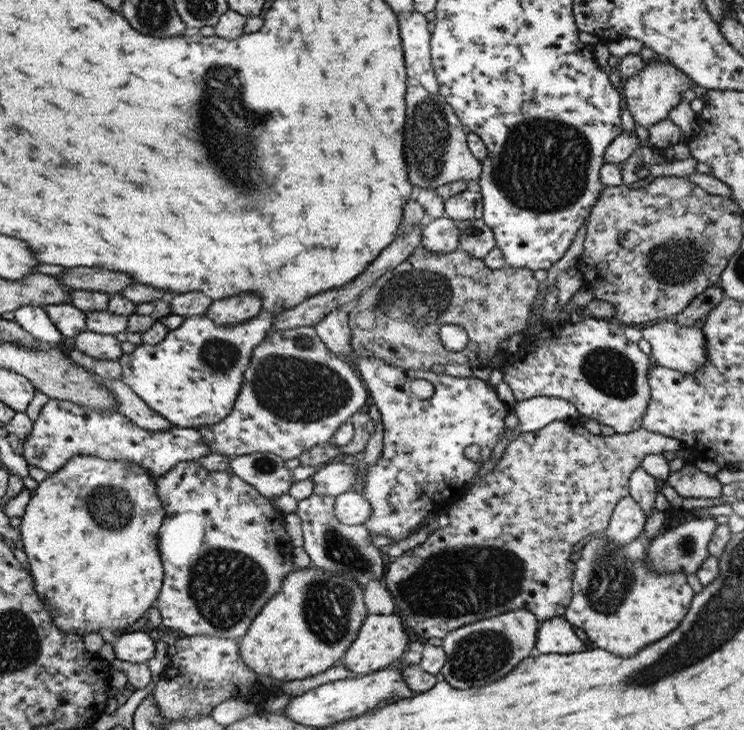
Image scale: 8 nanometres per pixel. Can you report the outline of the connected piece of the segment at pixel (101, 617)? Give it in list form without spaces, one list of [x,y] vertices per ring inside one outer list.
[[[76,454],[66,462],[61,470],[50,473],[46,479],[38,483],[36,489],[32,490],[33,496],[30,497],[28,508],[25,509],[25,513],[21,517],[18,530],[21,533],[23,550],[27,554],[37,592],[46,600],[50,613],[54,616],[54,622],[62,631],[100,634],[102,628],[110,628],[113,632],[120,633],[121,630],[128,628],[128,624],[132,624],[146,615],[150,607],[155,606],[158,597],[161,596],[163,583],[163,564],[160,551],[158,551],[158,536],[159,529],[164,522],[164,507],[162,507],[162,501],[158,497],[155,480],[156,478],[150,475],[141,464],[135,464],[130,460],[105,460],[98,456]]]

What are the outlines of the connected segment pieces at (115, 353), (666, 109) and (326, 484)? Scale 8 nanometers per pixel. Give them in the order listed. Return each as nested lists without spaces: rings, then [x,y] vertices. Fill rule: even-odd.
[[[86,330],[75,338],[75,347],[78,350],[100,360],[119,360],[124,354],[121,342],[114,335],[98,334]]]
[[[665,58],[646,61],[640,73],[636,73],[624,79],[623,101],[628,107],[634,122],[648,128],[666,118],[668,113],[682,102],[682,92],[690,90],[693,80]]]
[[[340,460],[332,461],[321,466],[309,479],[314,482],[314,494],[318,496],[338,496],[343,492],[350,491],[358,478],[358,465],[340,464]]]

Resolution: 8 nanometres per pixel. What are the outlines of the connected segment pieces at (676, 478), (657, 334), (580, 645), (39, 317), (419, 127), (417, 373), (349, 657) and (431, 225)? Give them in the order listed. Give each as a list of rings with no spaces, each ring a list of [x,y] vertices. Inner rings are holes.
[[[693,460],[686,461],[680,472],[670,471],[664,480],[682,498],[716,498],[722,496],[723,484],[714,476],[698,470]]]
[[[665,318],[657,320],[654,325],[649,323],[641,327],[644,340],[651,344],[651,354],[660,366],[682,370],[686,374],[696,374],[700,368],[706,366],[708,353],[706,353],[706,335],[701,328],[693,326],[680,326],[676,320]]]
[[[563,616],[551,617],[542,622],[536,634],[536,653],[574,654],[585,650],[588,645],[578,638],[574,626]]]
[[[22,305],[14,311],[14,320],[42,343],[58,345],[65,339],[42,306]]]
[[[422,85],[408,86],[406,92],[406,160],[408,160],[408,179],[413,186],[422,189],[437,190],[440,186],[456,180],[480,179],[482,161],[470,152],[467,144],[467,134],[464,125],[452,107],[439,95],[433,95]]]
[[[356,352],[349,355],[350,362],[356,363],[360,378],[367,387],[373,404],[382,414],[382,453],[379,460],[371,466],[364,468],[364,488],[362,496],[370,502],[372,515],[364,521],[363,526],[372,535],[385,536],[398,542],[409,538],[419,531],[422,520],[430,516],[432,512],[444,506],[453,505],[462,498],[472,486],[472,480],[476,478],[480,463],[492,459],[492,450],[507,432],[505,424],[506,416],[511,414],[507,404],[497,396],[494,388],[489,388],[486,381],[472,375],[469,370],[457,376],[434,373],[423,370],[404,370],[392,364],[386,364],[382,358],[365,358],[356,356]],[[424,378],[434,386],[434,395],[426,400],[415,397],[410,391],[412,380]],[[471,444],[480,446],[480,460],[468,460],[464,456],[464,449]]]
[[[396,612],[390,616],[384,614],[367,615],[354,642],[340,659],[342,666],[354,675],[368,675],[387,669],[398,662],[411,646],[408,644],[408,635],[404,629],[403,618]]]
[[[443,216],[425,221],[421,246],[434,252],[449,253],[458,249],[459,244],[460,229],[454,219]]]

